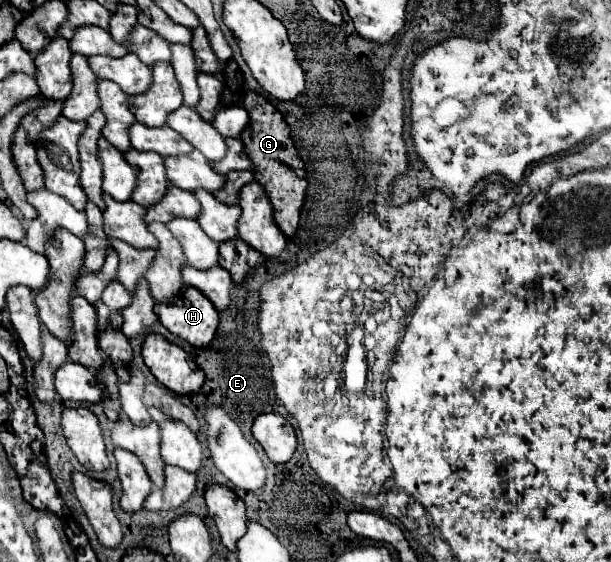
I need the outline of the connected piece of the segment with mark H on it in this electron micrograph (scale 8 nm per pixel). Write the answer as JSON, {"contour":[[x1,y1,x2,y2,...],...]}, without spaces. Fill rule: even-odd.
{"contour":[[186,287,174,305,156,303,156,315,160,323,192,347,208,347,216,337,216,325,220,313,198,289]]}

